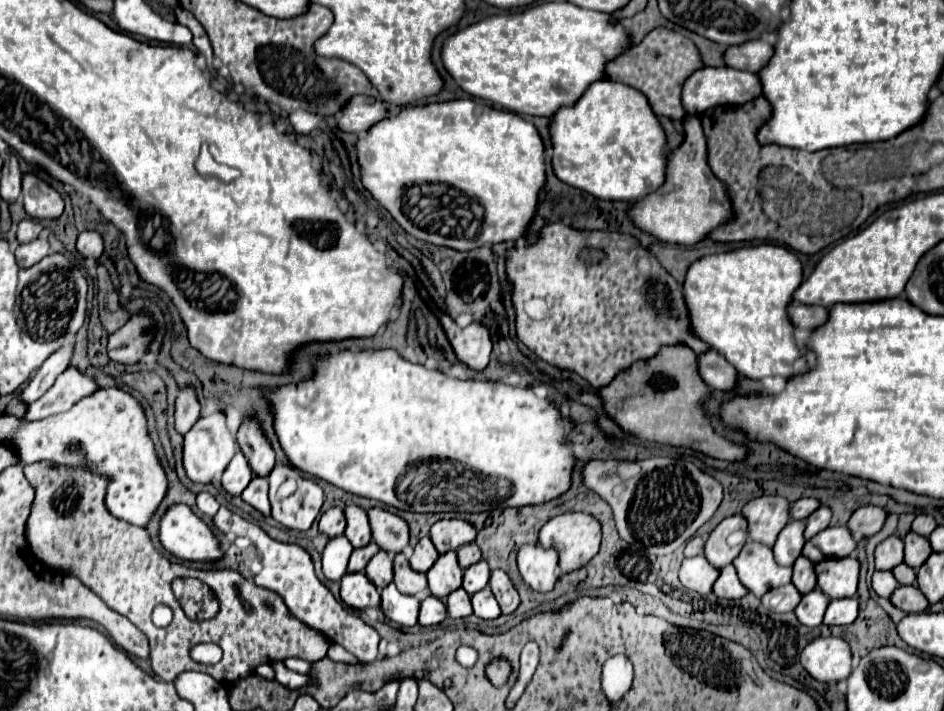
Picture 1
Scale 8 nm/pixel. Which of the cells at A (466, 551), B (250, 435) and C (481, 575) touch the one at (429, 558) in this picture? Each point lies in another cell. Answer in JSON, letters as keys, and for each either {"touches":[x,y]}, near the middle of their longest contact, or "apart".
{"A":"apart","B":"apart","C":"apart"}

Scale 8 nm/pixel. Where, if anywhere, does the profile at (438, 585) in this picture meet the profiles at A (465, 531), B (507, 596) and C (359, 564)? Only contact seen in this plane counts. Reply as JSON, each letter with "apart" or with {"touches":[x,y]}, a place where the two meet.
{"A":{"touches":[448,551]},"B":"apart","C":"apart"}

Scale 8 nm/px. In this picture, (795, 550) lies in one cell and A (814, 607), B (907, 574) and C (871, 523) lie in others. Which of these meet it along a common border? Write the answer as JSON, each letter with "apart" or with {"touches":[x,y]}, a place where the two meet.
{"A":"apart","B":"apart","C":"apart"}

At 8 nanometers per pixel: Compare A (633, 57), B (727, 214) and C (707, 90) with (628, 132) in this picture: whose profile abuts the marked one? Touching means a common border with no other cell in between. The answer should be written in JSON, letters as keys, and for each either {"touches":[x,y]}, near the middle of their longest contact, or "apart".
{"A":{"touches":[638,90]},"B":{"touches":[659,186]},"C":"apart"}

